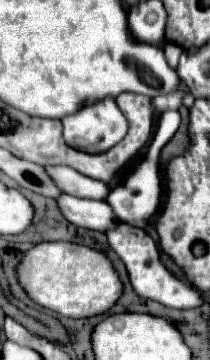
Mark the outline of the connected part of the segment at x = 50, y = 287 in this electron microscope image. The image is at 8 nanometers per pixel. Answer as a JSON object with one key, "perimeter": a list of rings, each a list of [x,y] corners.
{"perimeter":[[[41,242],[27,250],[17,266],[17,280],[27,296],[65,318],[105,314],[121,296],[121,280],[103,252],[71,242]]]}

